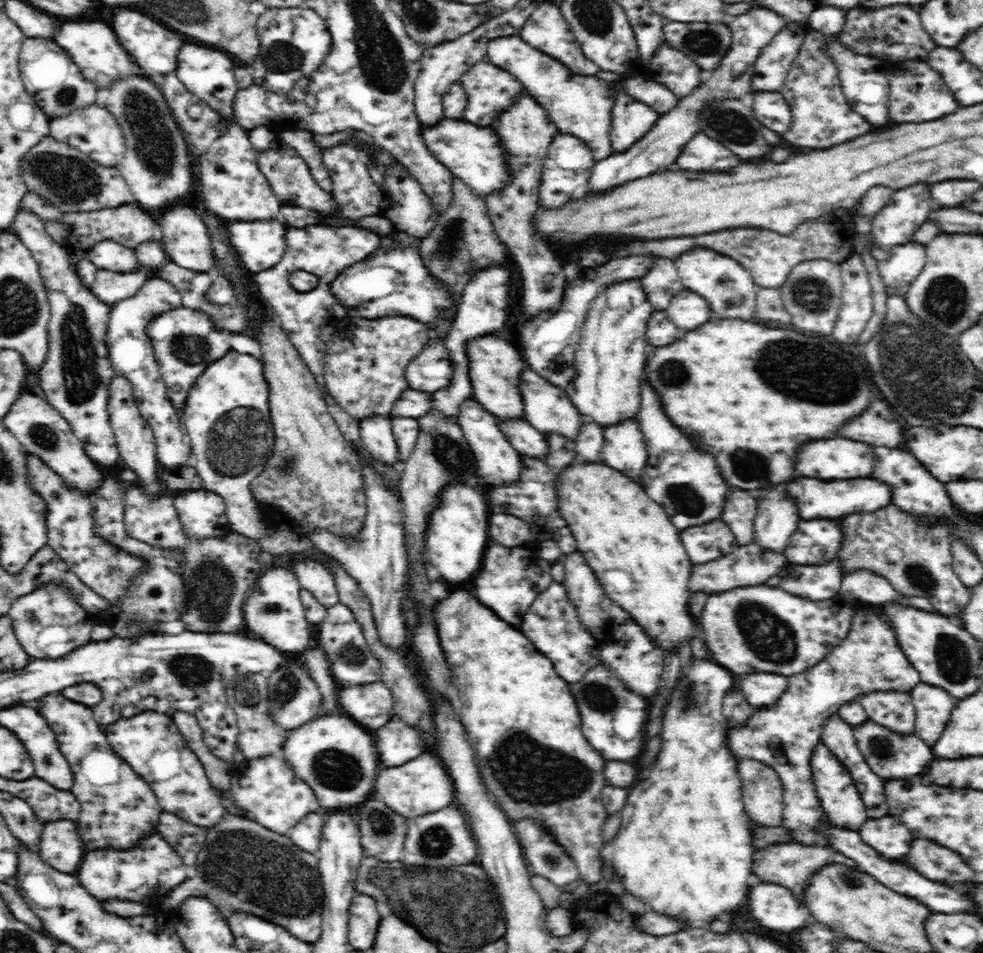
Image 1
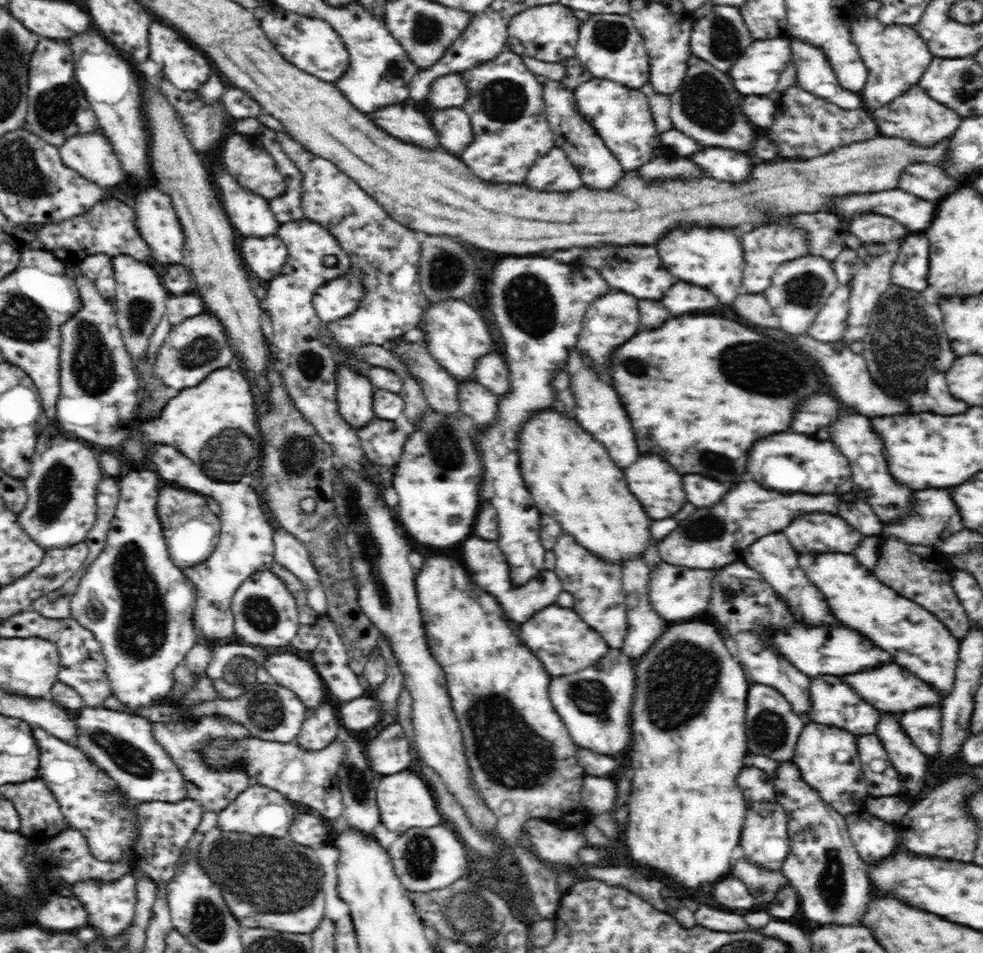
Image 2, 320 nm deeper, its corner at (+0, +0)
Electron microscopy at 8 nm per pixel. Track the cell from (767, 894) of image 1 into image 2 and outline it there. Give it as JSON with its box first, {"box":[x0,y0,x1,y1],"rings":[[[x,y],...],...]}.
{"box":[712,878,771,911],"rings":[[[726,878],[726,882],[718,882],[718,886],[714,886],[712,890],[712,898],[728,908],[744,908],[744,910],[764,911],[767,910],[771,904],[758,903],[752,894],[748,892],[748,888],[736,880],[736,878]]]}

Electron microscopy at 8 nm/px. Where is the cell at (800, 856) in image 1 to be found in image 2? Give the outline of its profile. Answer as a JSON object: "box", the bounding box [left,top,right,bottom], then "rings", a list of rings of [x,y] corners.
{"box":[734,858,790,904],"rings":[[[740,858],[734,864],[734,876],[742,880],[758,903],[770,904],[779,888],[790,885],[789,880],[780,874],[780,870],[766,870],[757,864],[750,864]]]}

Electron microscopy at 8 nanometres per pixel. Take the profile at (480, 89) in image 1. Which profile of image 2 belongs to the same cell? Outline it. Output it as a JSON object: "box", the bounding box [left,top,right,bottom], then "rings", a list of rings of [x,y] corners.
{"box":[426,74,471,110],"rings":[[[449,74],[432,84],[432,94],[426,103],[432,110],[461,107],[469,100],[471,88],[462,74]]]}

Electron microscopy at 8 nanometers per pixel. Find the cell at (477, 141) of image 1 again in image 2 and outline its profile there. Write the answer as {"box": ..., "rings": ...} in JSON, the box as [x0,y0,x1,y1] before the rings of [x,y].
{"box":[366,105,442,150],"rings":[[[390,105],[366,115],[394,138],[425,149],[442,150],[433,123],[414,106]]]}

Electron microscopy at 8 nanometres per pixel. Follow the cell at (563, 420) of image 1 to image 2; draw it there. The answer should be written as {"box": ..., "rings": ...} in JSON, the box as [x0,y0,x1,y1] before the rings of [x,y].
{"box":[473,352,512,396],"rings":[[[499,352],[490,354],[490,358],[486,358],[482,366],[478,366],[478,374],[473,374],[473,378],[498,396],[504,396],[512,390],[507,362]]]}

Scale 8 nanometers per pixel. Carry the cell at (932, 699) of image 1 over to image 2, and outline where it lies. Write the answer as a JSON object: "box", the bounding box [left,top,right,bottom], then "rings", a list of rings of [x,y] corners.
{"box":[899,704,942,756],"rings":[[[928,704],[914,708],[912,712],[901,713],[899,723],[920,752],[930,756],[938,752],[936,748],[941,731],[940,718],[942,718],[941,707]]]}

